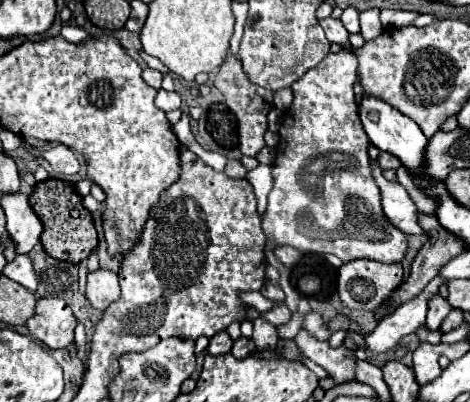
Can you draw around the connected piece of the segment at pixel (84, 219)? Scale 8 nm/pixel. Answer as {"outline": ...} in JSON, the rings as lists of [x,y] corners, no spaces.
{"outline":[[[55,178],[39,182],[33,194],[29,196],[29,202],[35,214],[39,216],[39,220],[43,222],[41,242],[49,256],[79,264],[93,252],[93,248],[97,248],[97,232],[93,226],[91,212],[83,206],[83,198],[77,194],[77,190],[69,182],[55,180]]]}

